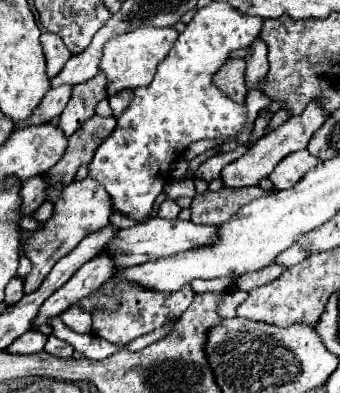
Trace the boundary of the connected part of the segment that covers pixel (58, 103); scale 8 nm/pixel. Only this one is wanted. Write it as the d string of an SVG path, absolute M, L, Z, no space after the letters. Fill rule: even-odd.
M58 86L58 88L52 88L52 90L44 96L42 104L34 110L32 118L26 120L26 122L22 122L22 124L18 124L16 128L26 128L26 126L30 126L30 124L44 124L44 122L50 122L52 118L60 116L62 110L64 110L64 106L68 104L68 100L70 100L70 96L72 96L72 88L74 88L74 86Z

